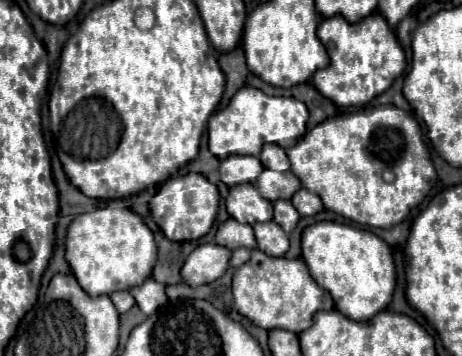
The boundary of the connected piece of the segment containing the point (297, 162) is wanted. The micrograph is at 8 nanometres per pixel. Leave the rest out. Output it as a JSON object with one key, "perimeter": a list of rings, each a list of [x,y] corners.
{"perimeter":[[[394,105],[366,107],[356,113],[342,113],[330,117],[316,125],[312,131],[308,131],[286,153],[292,165],[290,171],[300,179],[304,189],[320,195],[328,211],[334,211],[360,225],[388,229],[402,223],[408,217],[410,209],[416,207],[436,183],[436,171],[422,141],[418,121],[410,113]]]}

